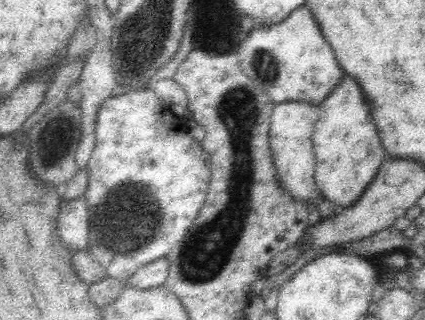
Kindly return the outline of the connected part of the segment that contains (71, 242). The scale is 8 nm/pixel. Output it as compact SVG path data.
M85 196L61 202L57 229L61 241L71 251L88 250L90 209Z

